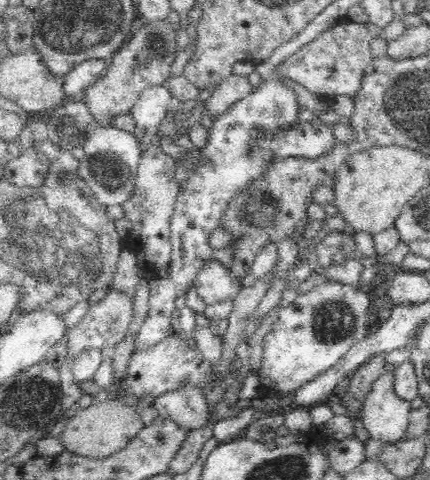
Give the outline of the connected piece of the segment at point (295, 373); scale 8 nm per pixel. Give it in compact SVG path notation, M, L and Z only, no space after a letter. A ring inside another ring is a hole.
M334 281L300 293L289 306L281 309L279 321L274 323L273 329L264 336L262 367L258 371L260 383L268 387L272 393L289 393L298 389L299 385L313 380L325 369L337 364L350 348L366 339L373 329L374 326L370 324L372 298L370 287L356 289L353 284Z

